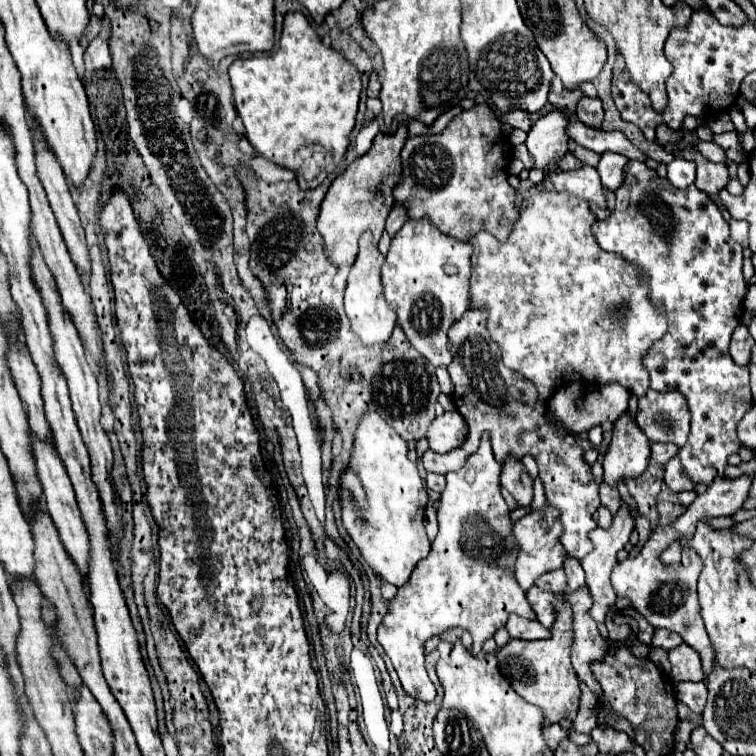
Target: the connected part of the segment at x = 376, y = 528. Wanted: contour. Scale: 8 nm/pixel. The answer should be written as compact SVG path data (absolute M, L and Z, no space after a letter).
M365 412L355 430L349 464L339 476L341 524L383 582L403 586L417 562L429 554L431 542L423 526L427 502L417 464L407 460L407 442L377 412Z

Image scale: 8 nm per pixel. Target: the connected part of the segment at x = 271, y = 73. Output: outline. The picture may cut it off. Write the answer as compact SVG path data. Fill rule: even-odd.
M289 12L283 22L283 32L279 40L279 50L273 56L251 56L251 58L237 58L229 66L229 76L233 84L233 100L239 118L245 126L245 138L253 146L255 154L281 166L291 172L295 172L297 182L303 190L313 190L319 184L305 182L299 168L301 160L297 156L297 150L307 144L321 144L331 152L331 164L337 166L343 162L347 146L349 146L349 134L355 126L357 116L357 104L361 94L361 78L353 64L349 64L339 52L325 48L315 34L315 30L309 26L307 18L301 12Z

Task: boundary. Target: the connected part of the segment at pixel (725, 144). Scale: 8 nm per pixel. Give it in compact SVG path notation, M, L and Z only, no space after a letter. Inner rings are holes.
M735 130L719 135L713 134L713 142L725 150L729 161L735 162L737 165L747 161L748 158L739 152L741 144L738 141L738 133Z

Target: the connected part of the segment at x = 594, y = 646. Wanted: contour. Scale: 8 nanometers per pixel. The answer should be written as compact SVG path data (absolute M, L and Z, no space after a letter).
M583 586L575 592L567 592L567 602L573 610L573 646L571 646L571 662L577 672L577 676L597 694L599 684L591 674L589 664L595 660L601 660L607 654L607 642L601 638L597 624L589 620L589 588Z

